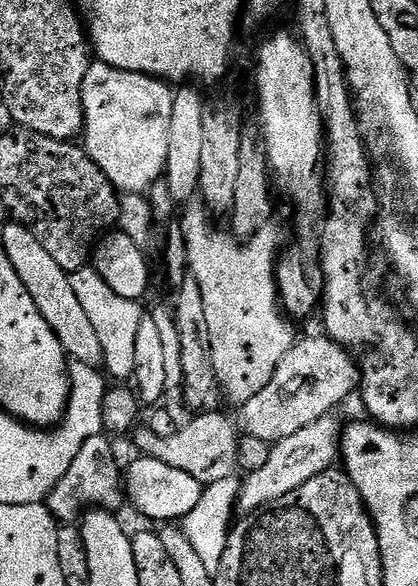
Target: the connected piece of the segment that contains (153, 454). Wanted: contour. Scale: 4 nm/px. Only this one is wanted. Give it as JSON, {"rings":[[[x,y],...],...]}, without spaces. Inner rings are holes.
{"rings":[[[208,410],[196,414],[188,425],[177,427],[174,436],[159,436],[151,428],[140,426],[135,429],[134,443],[137,450],[150,458],[158,458],[158,462],[166,462],[166,466],[174,466],[174,470],[186,470],[190,478],[198,478],[200,485],[205,486],[226,478],[237,471],[236,446],[238,435],[236,428],[223,416],[220,410]]]}

